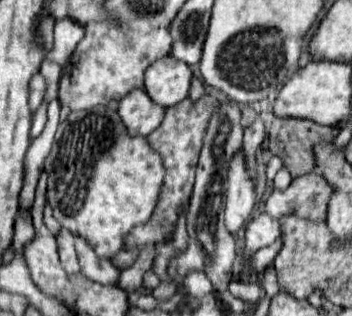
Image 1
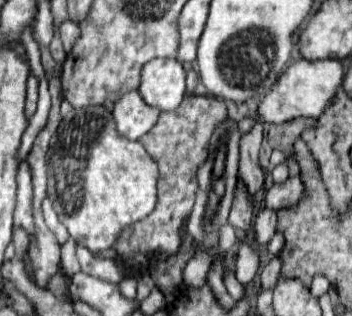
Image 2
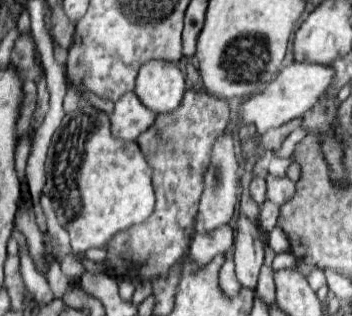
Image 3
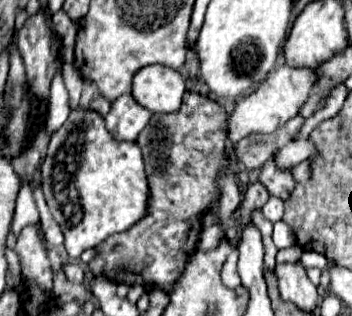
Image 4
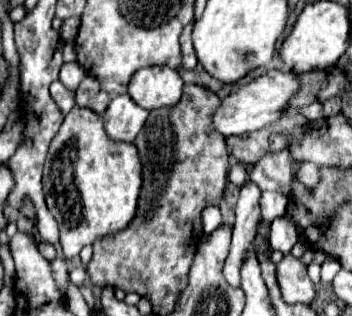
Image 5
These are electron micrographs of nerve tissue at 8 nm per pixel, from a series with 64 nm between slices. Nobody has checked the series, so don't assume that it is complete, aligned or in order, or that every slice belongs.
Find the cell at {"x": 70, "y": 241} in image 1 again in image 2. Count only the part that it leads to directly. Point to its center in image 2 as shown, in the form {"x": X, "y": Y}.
{"x": 70, "y": 265}

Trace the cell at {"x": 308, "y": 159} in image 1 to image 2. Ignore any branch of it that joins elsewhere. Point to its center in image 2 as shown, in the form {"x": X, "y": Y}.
{"x": 282, "y": 137}

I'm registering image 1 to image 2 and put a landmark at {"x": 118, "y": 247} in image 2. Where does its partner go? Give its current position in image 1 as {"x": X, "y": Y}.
{"x": 119, "y": 251}

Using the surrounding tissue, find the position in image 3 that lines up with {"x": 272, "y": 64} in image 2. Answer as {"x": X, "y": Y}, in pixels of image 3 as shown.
{"x": 272, "y": 64}

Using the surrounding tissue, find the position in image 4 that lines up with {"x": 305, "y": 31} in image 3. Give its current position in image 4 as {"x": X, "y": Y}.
{"x": 300, "y": 30}

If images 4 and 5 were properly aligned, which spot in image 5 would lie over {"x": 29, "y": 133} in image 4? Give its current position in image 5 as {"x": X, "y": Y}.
{"x": 28, "y": 128}

